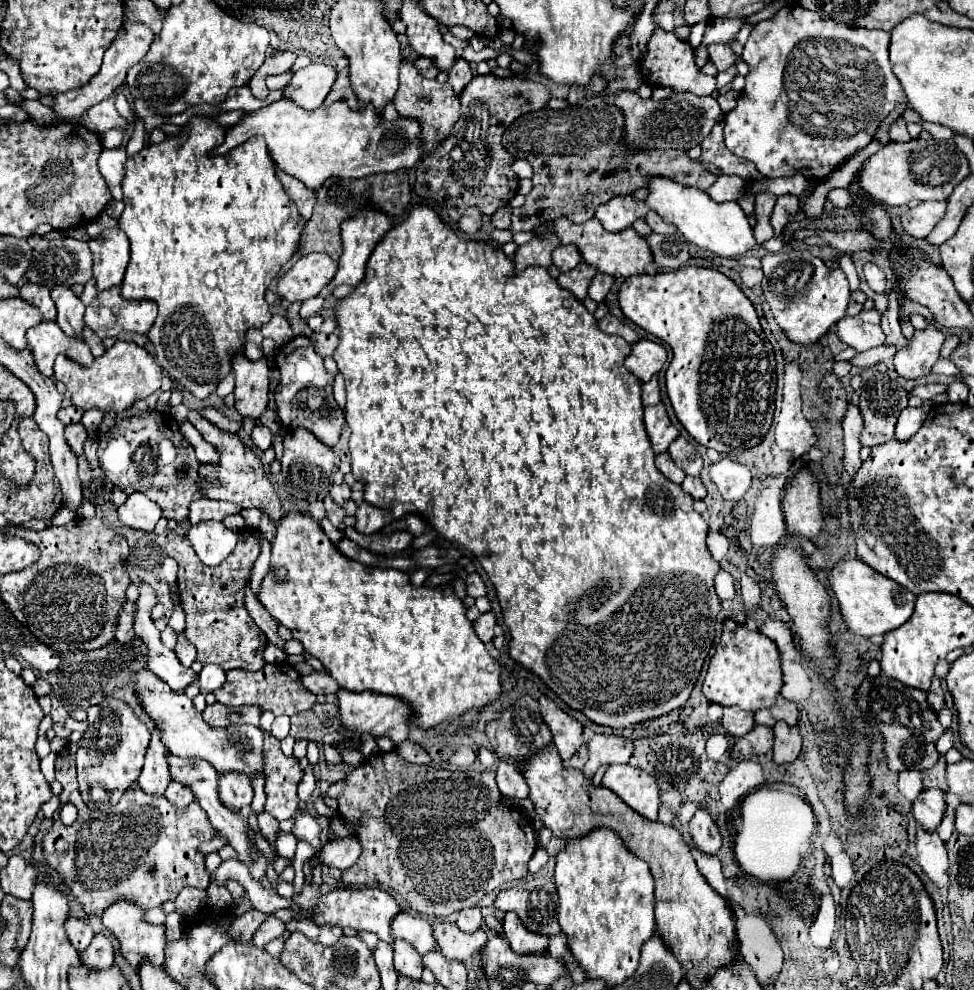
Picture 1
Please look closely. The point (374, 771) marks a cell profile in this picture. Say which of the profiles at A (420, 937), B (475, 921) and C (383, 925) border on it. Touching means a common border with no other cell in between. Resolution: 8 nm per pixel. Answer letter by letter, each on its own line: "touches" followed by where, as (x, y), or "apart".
A: touches (420, 914)
B: touches (466, 908)
C: touches (367, 887)

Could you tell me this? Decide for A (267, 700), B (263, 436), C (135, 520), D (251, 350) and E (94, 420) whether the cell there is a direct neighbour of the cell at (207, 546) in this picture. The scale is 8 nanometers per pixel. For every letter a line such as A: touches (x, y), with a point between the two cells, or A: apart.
A: apart
B: apart
C: apart
D: apart
E: apart

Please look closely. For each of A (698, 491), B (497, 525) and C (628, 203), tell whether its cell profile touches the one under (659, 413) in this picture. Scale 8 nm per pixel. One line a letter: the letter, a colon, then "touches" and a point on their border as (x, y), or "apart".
A: apart
B: touches (646, 432)
C: apart

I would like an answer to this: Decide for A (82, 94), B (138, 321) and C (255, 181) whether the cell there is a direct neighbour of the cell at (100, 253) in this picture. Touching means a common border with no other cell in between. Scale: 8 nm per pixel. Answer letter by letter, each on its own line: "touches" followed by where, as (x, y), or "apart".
A: apart
B: touches (106, 288)
C: touches (129, 253)

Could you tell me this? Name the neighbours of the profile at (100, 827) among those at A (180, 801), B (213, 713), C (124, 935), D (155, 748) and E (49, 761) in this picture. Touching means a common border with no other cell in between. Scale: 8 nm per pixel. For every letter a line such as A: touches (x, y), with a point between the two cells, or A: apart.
A: touches (175, 804)
B: apart
C: touches (128, 899)
D: touches (147, 792)
E: touches (55, 766)

